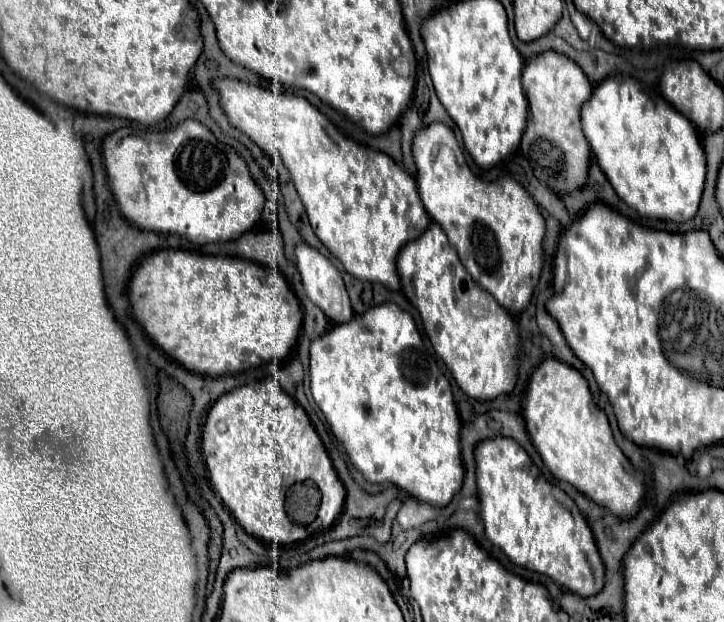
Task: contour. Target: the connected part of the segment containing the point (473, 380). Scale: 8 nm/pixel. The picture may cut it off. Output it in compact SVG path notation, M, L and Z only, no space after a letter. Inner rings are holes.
M432 223L418 239L406 243L398 255L398 275L402 279L402 291L418 307L424 329L434 351L448 365L458 387L472 399L492 401L500 395L510 395L518 381L518 349L520 333L514 317L502 309L490 293L486 293L462 267L456 249L450 245L446 233L438 223Z

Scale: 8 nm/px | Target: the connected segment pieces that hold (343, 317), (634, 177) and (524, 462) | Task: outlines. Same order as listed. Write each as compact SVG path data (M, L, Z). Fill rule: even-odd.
M310 245L296 247L296 267L302 275L302 283L308 299L318 305L330 323L350 321L354 317L344 281L338 269Z
M612 75L608 77L606 81L602 81L592 97L584 103L582 107L582 129L584 129L584 135L592 147L592 153L596 155L598 159L598 165L602 167L602 171L606 173L608 181L612 183L614 191L618 193L618 197L632 209L636 209L640 215L644 217L652 217L652 219L670 219L670 221L676 221L676 223L682 223L682 221L688 221L694 217L694 213L698 211L698 201L702 199L702 185L706 181L706 157L702 153L702 145L700 145L700 139L698 139L698 133L696 133L696 127L692 125L692 121L686 121L686 117L682 117L682 113L678 113L668 101L664 101L660 95L654 95L650 91L646 91L636 79L628 77L628 75Z
M486 439L476 447L476 481L486 537L498 545L514 565L548 575L580 597L594 595L602 589L604 565L598 557L592 529L576 503L542 475L514 439Z

